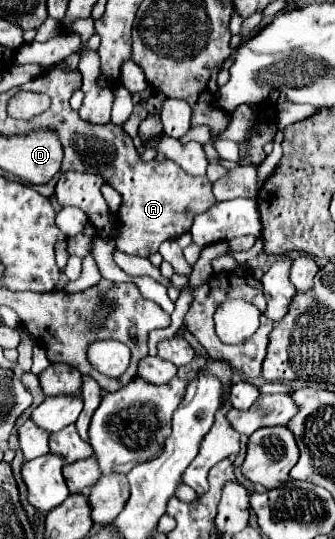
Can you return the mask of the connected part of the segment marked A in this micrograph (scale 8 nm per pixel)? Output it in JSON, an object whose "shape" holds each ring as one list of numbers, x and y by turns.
{"shape":[[49,67,39,77,25,83,21,89,47,93,51,97,51,107,37,115,37,127,49,127,59,133,59,139,65,149,61,171,97,171,101,173,109,185,113,185,121,197,119,221,121,231,117,231,117,249,129,255,151,255,159,249,163,241,169,239,169,227,173,229,173,237,187,233,193,217,197,213,207,211,217,199,211,193,211,183,207,177,195,177,195,187,191,187,191,175,187,175,177,163,171,159,157,163,141,163,139,153,127,133,119,125,107,123,107,127,97,127,83,121,71,107,69,99,75,89,81,89,81,73,77,69,67,67]]}

